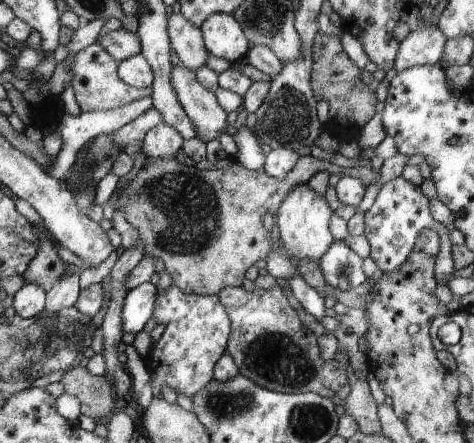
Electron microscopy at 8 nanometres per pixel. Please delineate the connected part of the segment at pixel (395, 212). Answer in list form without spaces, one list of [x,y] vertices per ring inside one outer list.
[[[398,177],[384,184],[378,192],[378,197],[372,208],[364,212],[364,234],[368,240],[371,252],[370,257],[378,266],[378,273],[390,274],[398,270],[408,256],[412,254],[412,248],[416,240],[420,238],[422,230],[434,230],[440,238],[439,252],[436,254],[435,278],[437,284],[449,284],[454,274],[454,262],[452,259],[452,242],[446,226],[439,224],[430,213],[429,199],[421,192],[421,188],[415,189],[408,180]]]

